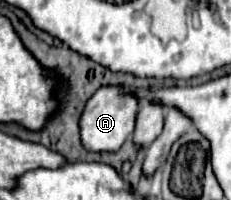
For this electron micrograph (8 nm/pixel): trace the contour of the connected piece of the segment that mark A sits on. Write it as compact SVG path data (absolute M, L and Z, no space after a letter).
M103 85L87 103L81 117L81 141L89 151L117 151L135 129L139 97L125 85Z

